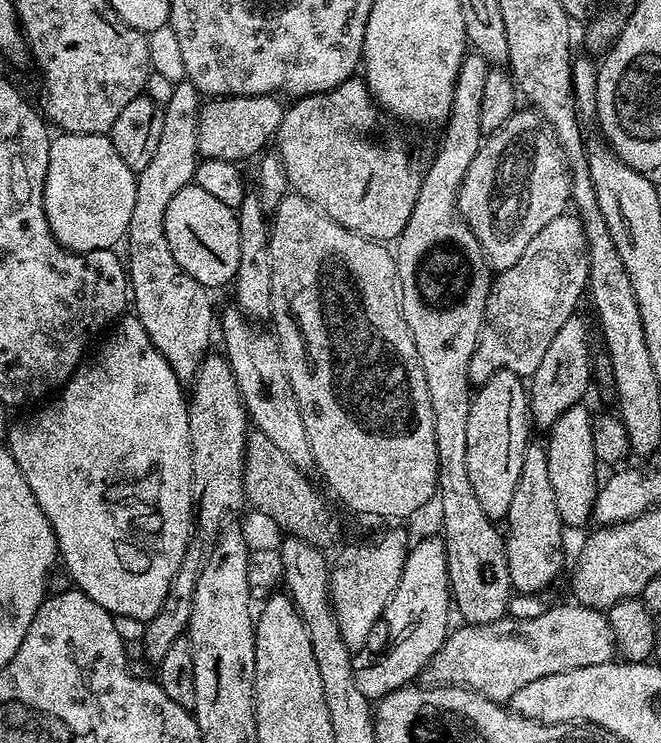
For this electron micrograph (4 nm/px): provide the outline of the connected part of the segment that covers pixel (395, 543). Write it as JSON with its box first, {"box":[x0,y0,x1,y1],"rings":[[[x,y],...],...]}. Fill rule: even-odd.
{"box":[328,532,410,650],"rings":[[[388,532],[369,544],[352,544],[349,548],[339,549],[340,557],[330,568],[328,591],[342,642],[349,650],[364,650],[372,631],[381,623],[386,606],[402,578],[409,547],[410,539],[406,533]]]}

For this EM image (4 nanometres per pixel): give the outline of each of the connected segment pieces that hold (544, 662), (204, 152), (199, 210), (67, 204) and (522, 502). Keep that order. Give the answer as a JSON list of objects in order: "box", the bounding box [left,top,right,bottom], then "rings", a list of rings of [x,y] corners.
[{"box":[422,602,617,702],"rings":[[[569,602],[557,608],[549,607],[540,617],[532,620],[515,620],[505,618],[495,620],[493,624],[466,624],[460,628],[453,627],[448,637],[442,642],[438,654],[422,676],[429,685],[447,686],[449,688],[468,688],[472,692],[482,694],[488,700],[508,702],[522,686],[535,682],[537,678],[546,678],[546,674],[562,674],[566,670],[578,670],[582,666],[598,666],[607,664],[617,655],[616,639],[612,636],[607,615],[601,609],[588,608],[585,604]]]},{"box":[198,96,286,162],"rings":[[[226,96],[201,103],[198,117],[199,155],[209,160],[233,162],[248,160],[251,156],[259,157],[280,128],[286,108],[279,102],[276,96]]]},{"box":[166,182,240,290],"rings":[[[195,182],[178,190],[170,206],[166,206],[166,242],[174,254],[174,262],[178,262],[178,266],[182,266],[182,270],[186,270],[186,274],[190,274],[190,278],[197,280],[203,288],[215,290],[223,284],[231,285],[235,281],[240,253],[236,212],[230,206],[218,202],[218,198],[206,194],[206,190],[199,188]]]},{"box":[44,132,137,252],"rings":[[[66,132],[53,135],[51,141],[50,162],[46,166],[44,183],[44,209],[52,237],[70,252],[115,249],[116,243],[119,240],[121,243],[127,237],[130,214],[134,214],[137,173],[132,172],[126,162],[122,162],[118,150],[114,150],[111,135]]]},{"box":[504,443,566,593],"rings":[[[529,443],[526,454],[522,454],[522,470],[518,474],[518,486],[514,486],[514,498],[510,498],[504,553],[516,592],[543,593],[543,588],[550,587],[564,568],[566,525],[560,521],[558,502],[554,502],[554,485],[550,483],[547,461],[547,447],[543,443]]]}]

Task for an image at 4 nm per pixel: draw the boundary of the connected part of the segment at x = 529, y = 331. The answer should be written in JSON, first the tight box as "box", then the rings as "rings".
{"box":[468,214,588,385],"rings":[[[576,214],[554,218],[534,234],[522,258],[493,279],[486,302],[484,329],[470,358],[468,378],[473,385],[486,383],[494,374],[513,372],[531,378],[542,363],[554,334],[577,311],[580,295],[588,287],[588,243],[584,221]]]}

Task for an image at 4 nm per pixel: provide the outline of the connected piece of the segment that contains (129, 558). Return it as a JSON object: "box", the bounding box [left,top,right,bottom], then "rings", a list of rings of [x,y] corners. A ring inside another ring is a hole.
{"box":[6,314,194,622],"rings":[[[135,314],[121,315],[120,319],[115,321],[115,328],[116,333],[113,334],[112,341],[97,354],[96,360],[89,359],[87,363],[77,368],[72,379],[59,389],[58,395],[40,406],[45,406],[45,408],[38,409],[33,416],[28,416],[17,424],[15,421],[9,427],[6,447],[14,458],[14,462],[18,462],[18,470],[22,470],[22,478],[26,478],[26,486],[34,490],[34,498],[38,498],[38,506],[42,506],[42,514],[46,514],[54,530],[58,556],[62,561],[62,568],[64,564],[63,571],[70,577],[71,583],[79,591],[94,598],[98,606],[102,606],[113,616],[138,618],[147,622],[154,619],[162,609],[162,604],[166,600],[166,590],[170,590],[170,582],[178,566],[182,566],[182,558],[188,549],[188,542],[194,535],[192,443],[190,442],[188,402],[185,385],[176,377],[174,370],[170,370],[170,362],[166,362],[166,358],[158,354],[158,350],[150,342],[139,318]]]}

